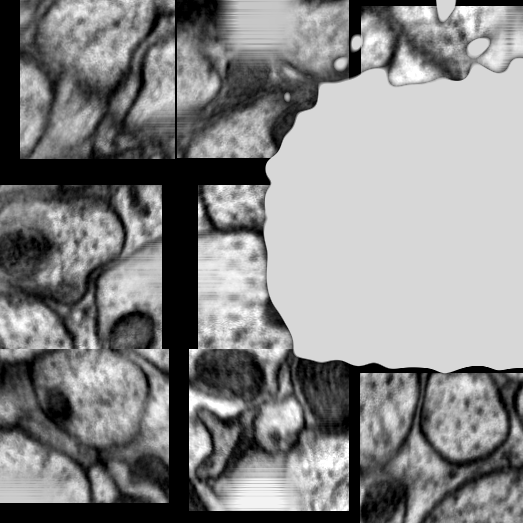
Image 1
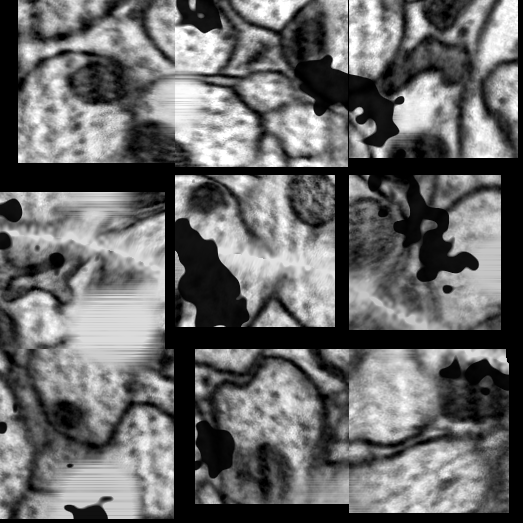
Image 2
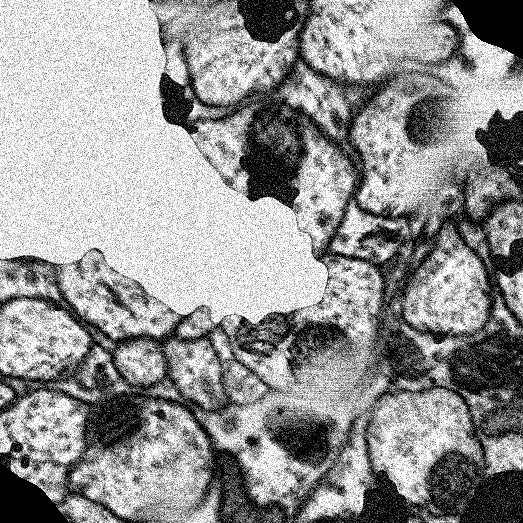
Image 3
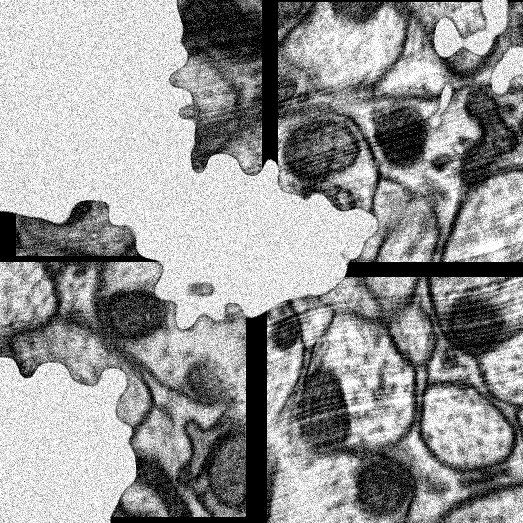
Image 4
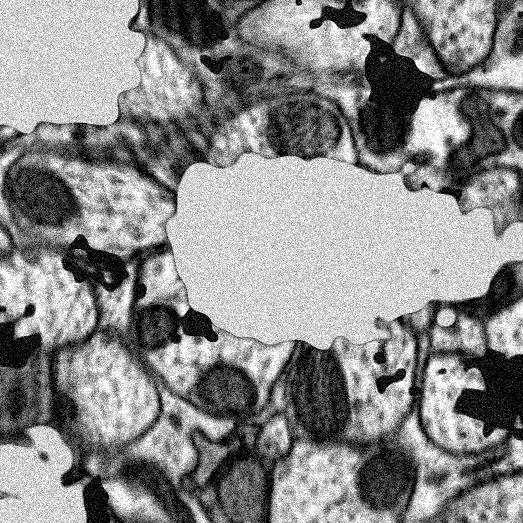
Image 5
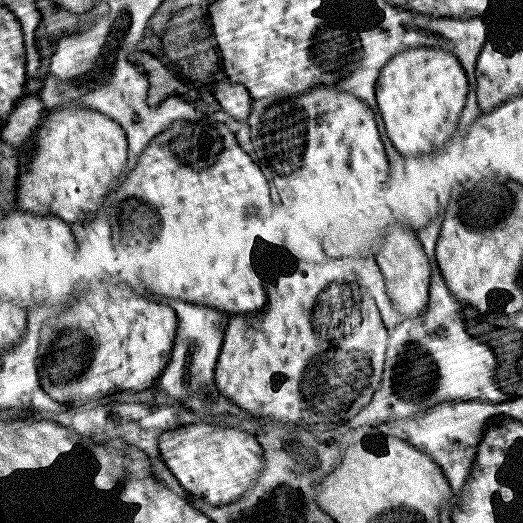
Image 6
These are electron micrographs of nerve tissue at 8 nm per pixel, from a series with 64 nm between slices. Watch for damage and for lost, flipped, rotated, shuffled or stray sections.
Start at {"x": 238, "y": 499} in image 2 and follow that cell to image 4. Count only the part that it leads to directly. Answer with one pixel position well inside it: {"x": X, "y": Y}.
{"x": 98, "y": 207}

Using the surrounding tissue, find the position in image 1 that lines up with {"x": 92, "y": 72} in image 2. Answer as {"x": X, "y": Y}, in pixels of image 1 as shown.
{"x": 390, "y": 507}

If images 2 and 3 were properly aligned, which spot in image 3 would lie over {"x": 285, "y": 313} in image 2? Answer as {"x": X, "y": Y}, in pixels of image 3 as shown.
{"x": 344, "y": 253}

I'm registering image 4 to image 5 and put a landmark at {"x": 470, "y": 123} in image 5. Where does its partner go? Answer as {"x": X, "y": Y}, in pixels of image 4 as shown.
{"x": 480, "y": 120}

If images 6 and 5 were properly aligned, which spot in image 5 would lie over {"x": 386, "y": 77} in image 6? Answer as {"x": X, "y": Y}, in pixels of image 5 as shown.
{"x": 434, "y": 431}

